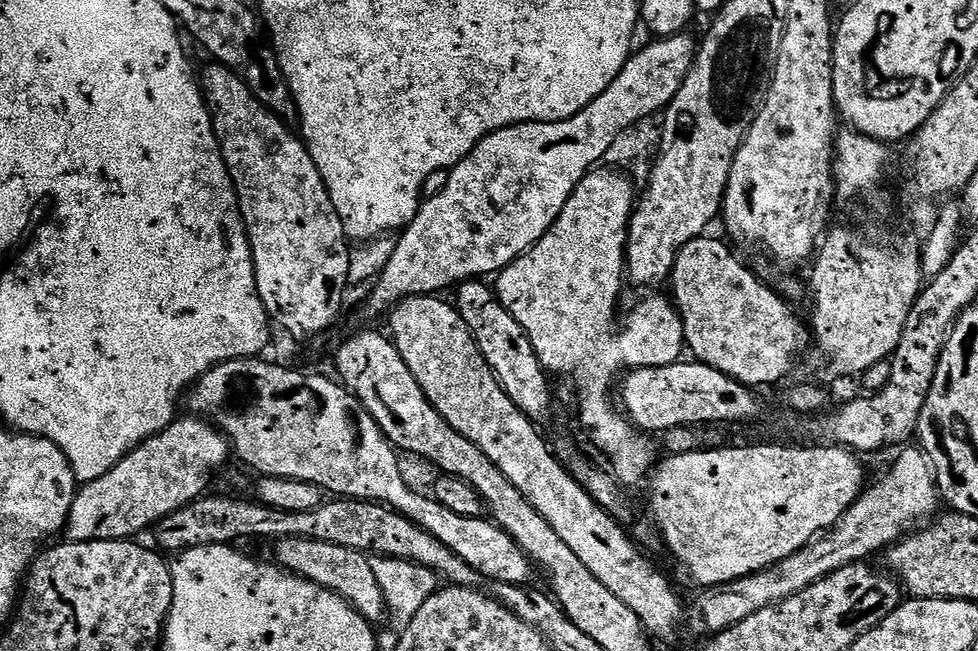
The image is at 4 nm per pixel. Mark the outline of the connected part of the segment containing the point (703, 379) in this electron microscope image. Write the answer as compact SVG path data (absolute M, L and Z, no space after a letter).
M684 363L638 368L623 377L619 389L624 399L622 408L627 419L639 431L657 434L668 432L671 428L684 428L687 424L724 424L727 420L752 420L759 414L760 404L749 385L738 383L708 364Z

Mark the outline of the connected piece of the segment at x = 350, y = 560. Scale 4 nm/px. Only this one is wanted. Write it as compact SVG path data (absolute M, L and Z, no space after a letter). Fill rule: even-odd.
M310 538L281 539L275 546L277 546L274 552L275 561L285 571L338 593L352 605L356 612L362 614L374 626L387 619L385 598L372 571L371 559L365 553Z

